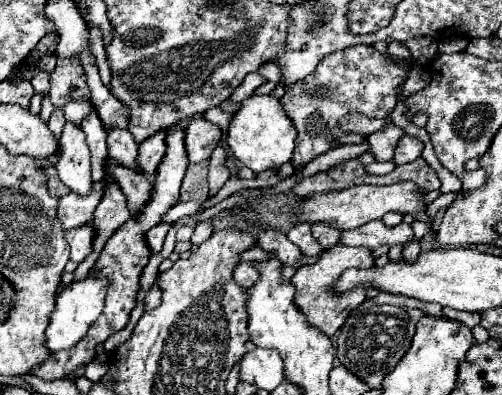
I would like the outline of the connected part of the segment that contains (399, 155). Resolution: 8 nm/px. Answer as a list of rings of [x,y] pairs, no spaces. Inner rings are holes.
[[[404,134],[398,144],[396,144],[396,150],[394,150],[394,164],[406,164],[406,162],[412,162],[416,160],[420,154],[422,154],[422,148],[424,144],[418,140],[418,138],[412,138],[408,134]]]

